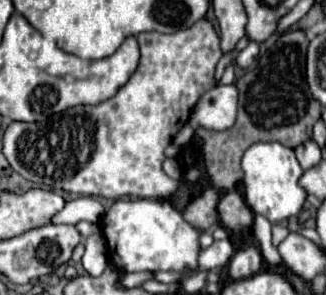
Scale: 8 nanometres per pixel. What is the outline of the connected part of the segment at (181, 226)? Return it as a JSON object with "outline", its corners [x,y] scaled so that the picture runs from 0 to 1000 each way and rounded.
{"outline":[[[365,675],[322,722],[310,769],[328,817],[328,871],[371,925],[567,919],[604,905],[604,871],[617,851],[610,783],[580,763],[518,681]]]}

